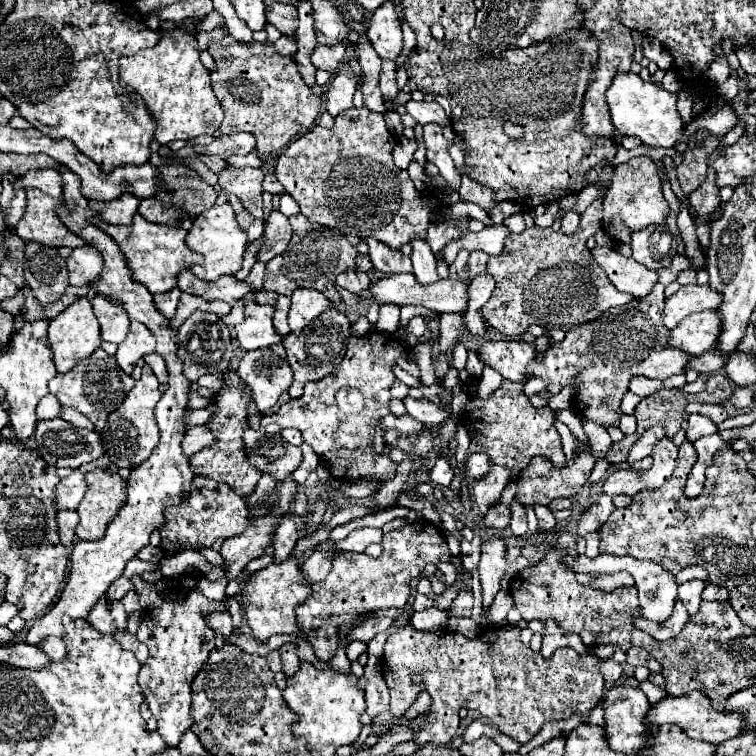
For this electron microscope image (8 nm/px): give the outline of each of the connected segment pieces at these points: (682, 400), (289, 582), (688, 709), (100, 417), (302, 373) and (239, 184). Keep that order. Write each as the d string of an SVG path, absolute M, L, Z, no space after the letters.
M659 390L643 398L635 410L637 432L643 434L647 428L661 424L669 438L673 438L683 422L685 406L693 402L693 394L681 390Z
M291 554L283 564L269 564L247 576L241 590L241 606L247 624L257 642L267 642L273 634L299 634L295 622L295 608L311 594L311 586L299 568L297 558Z
M691 692L691 694L685 694L685 696L669 696L667 694L657 704L651 704L645 718L647 718L647 722L657 724L657 726L659 724L675 724L689 738L705 740L705 742L711 742L711 744L719 744L719 742L725 742L727 738L741 734L741 714L725 714L725 712L713 710L709 698L701 692Z
M97 348L89 358L81 360L71 372L57 374L49 382L49 392L63 404L73 406L81 414L85 414L93 424L97 432L103 432L103 426L107 422L107 416L117 410L117 406L123 402L123 398L129 394L129 390L135 386L135 380L127 376L115 362L115 356L109 356L101 348Z
M325 310L319 318L315 318L315 322L311 322L311 326L307 326L307 330L303 330L303 334L299 334L299 336L289 334L287 338L283 338L287 362L293 370L293 384L289 388L291 398L301 398L303 386L307 382L317 382L335 372L335 368L339 366L339 362L343 360L343 354L347 350L349 332L351 332L351 324L343 312Z
M227 166L221 174L219 174L219 186L229 192L235 194L243 208L249 210L255 218L263 220L263 200L261 200L261 182L263 182L263 170L259 168L235 168L235 166Z

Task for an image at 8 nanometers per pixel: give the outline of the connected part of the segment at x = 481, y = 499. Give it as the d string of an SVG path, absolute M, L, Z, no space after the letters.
M491 464L489 474L483 480L475 480L471 494L475 496L475 504L479 506L481 514L486 514L491 506L499 502L499 496L507 486L507 478L511 478L511 472L507 468Z

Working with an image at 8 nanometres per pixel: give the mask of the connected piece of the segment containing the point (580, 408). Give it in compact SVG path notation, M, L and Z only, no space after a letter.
M679 256L677 260L673 260L671 266L657 270L659 278L657 284L653 286L653 292L643 296L643 298L635 298L635 302L629 302L627 306L619 306L615 310L607 310L607 314L601 314L601 318L597 318L595 322L587 322L583 326L577 326L573 330L569 330L565 334L563 342L553 342L549 346L549 350L543 354L543 360L533 360L527 366L527 380L529 378L541 378L545 384L563 384L563 386L573 386L573 400L571 406L575 408L577 414L581 414L581 418L585 420L593 420L599 426L607 428L607 426L619 426L619 418L621 418L621 410L619 404L623 400L623 396L629 390L629 380L633 376L645 376L645 378L657 378L657 380L667 380L673 374L683 374L685 372L685 364L689 358L689 354L681 352L681 350L673 350L671 346L667 346L669 340L669 332L663 326L663 306L665 306L665 298L663 298L663 290L667 284L677 280L677 274L681 270L691 268L691 262L687 256Z

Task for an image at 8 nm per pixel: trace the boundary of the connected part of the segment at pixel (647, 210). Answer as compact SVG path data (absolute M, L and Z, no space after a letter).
M639 156L631 158L625 164L615 168L611 178L611 186L605 194L605 208L603 208L603 230L619 244L629 244L629 236L635 230L641 230L651 224L665 224L669 214L669 204L663 198L661 182L657 176L657 166L651 158Z

